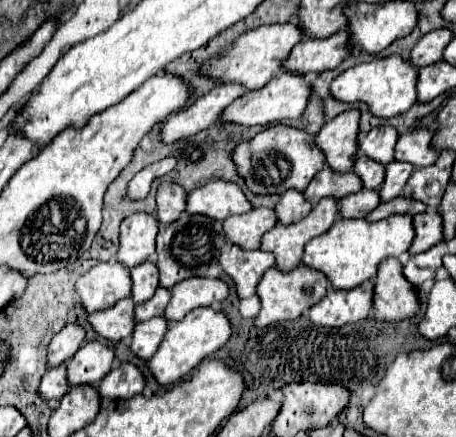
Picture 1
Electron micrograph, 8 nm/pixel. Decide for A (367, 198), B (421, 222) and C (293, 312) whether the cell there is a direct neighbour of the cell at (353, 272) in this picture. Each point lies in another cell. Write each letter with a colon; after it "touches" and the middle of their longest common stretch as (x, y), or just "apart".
A: touches (352, 218)
B: touches (413, 235)
C: touches (316, 271)

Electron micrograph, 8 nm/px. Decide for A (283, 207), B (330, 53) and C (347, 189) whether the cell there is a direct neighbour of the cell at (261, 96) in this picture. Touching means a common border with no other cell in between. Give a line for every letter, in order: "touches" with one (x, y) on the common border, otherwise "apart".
A: apart
B: touches (294, 73)
C: apart

